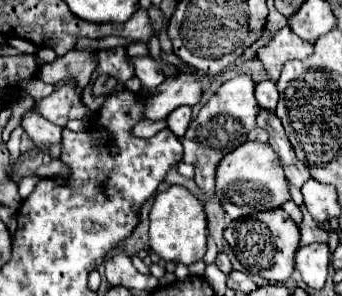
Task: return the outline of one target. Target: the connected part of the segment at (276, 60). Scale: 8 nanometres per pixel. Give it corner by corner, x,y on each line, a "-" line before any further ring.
285,26
273,36
273,40
267,46
259,48
257,58
263,62
271,80
277,82
281,68
287,60
291,60
291,58
305,60
311,54
313,54
313,44
301,40
289,26

